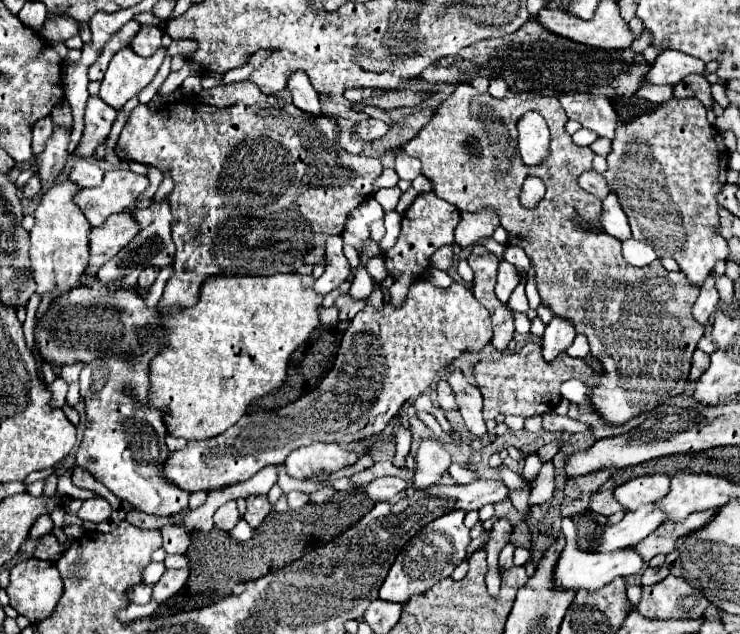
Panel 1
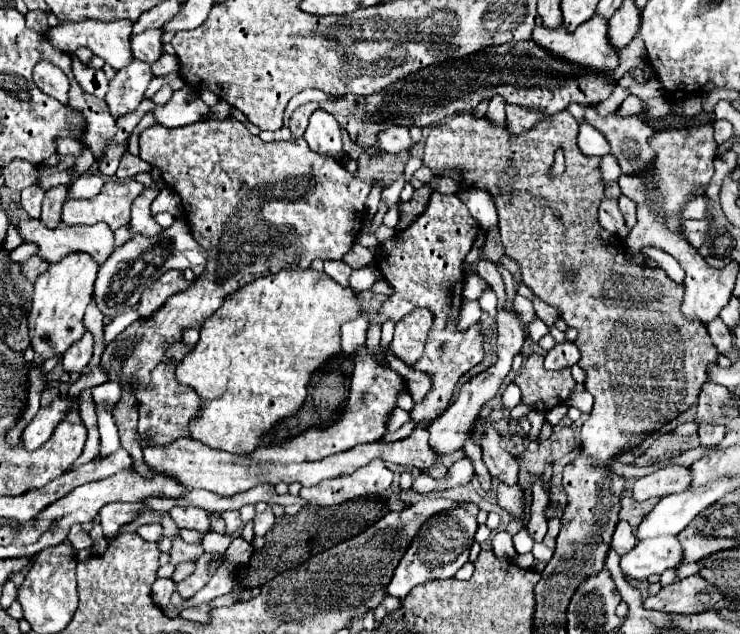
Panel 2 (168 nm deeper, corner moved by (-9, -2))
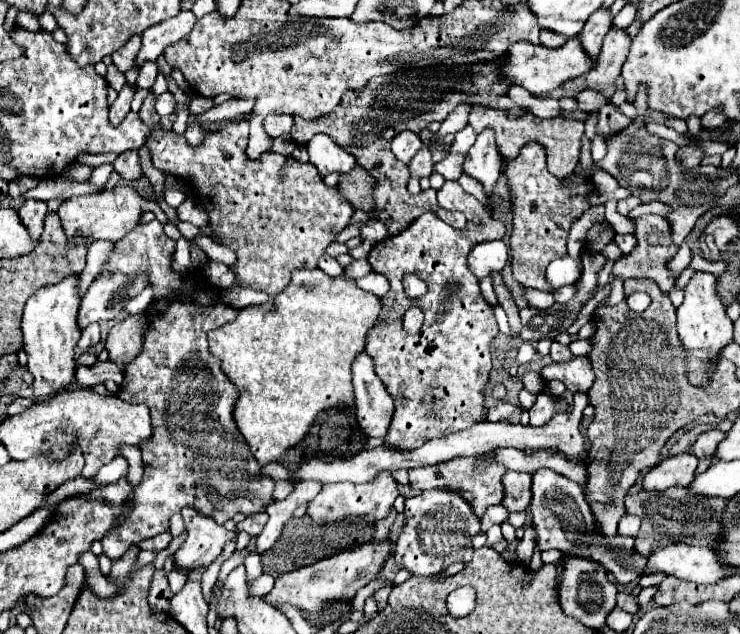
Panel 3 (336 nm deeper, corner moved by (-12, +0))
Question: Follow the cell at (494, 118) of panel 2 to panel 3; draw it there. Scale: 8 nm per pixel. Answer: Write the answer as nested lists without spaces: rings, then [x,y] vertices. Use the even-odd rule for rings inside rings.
[[[484,128],[484,132],[478,134],[474,146],[466,154],[464,172],[474,176],[484,186],[486,196],[494,192],[496,180],[500,178],[500,152],[496,148],[492,128]]]

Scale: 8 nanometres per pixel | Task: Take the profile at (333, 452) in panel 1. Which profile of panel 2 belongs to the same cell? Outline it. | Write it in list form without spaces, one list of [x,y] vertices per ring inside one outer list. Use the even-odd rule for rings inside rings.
[[[377,460],[361,470],[355,470],[351,478],[335,478],[325,480],[313,488],[301,488],[301,498],[305,498],[313,506],[337,506],[347,500],[381,496],[393,482],[393,472],[385,466],[385,462]]]

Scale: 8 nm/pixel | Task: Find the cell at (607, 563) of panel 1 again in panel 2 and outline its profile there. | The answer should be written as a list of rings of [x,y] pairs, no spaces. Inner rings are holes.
[[[657,536],[639,542],[631,552],[621,558],[623,574],[647,580],[653,574],[679,568],[683,564],[683,546],[677,536]]]

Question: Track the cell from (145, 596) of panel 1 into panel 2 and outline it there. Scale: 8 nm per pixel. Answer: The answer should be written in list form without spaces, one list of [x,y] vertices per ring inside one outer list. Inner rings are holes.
[[[159,578],[153,584],[153,600],[155,604],[159,604],[161,608],[165,608],[171,600],[171,594],[175,590],[175,584],[171,582],[171,578]]]

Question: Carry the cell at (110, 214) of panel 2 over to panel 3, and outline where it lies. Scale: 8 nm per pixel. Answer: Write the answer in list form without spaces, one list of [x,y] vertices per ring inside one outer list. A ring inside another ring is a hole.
[[[114,186],[110,190],[86,194],[86,196],[72,196],[62,202],[58,208],[58,216],[62,222],[62,228],[66,236],[74,236],[76,232],[84,232],[84,236],[90,236],[94,240],[112,240],[118,242],[124,238],[130,230],[134,230],[140,224],[140,216],[146,210],[154,210],[156,214],[158,204],[144,200],[132,186]]]

